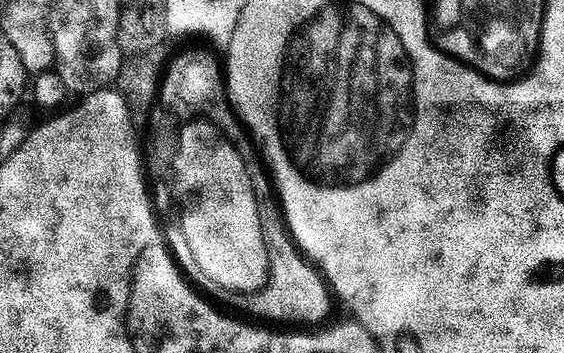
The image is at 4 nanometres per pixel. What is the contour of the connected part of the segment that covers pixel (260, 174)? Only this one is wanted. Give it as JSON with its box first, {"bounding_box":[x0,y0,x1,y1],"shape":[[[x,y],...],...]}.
{"bounding_box":[158,50,334,328],"shape":[[[184,50],[181,54],[174,55],[173,58],[171,55],[170,61],[162,71],[158,98],[167,99],[168,106],[176,111],[184,111],[186,104],[196,106],[197,109],[209,109],[213,113],[213,118],[230,130],[232,139],[236,140],[235,145],[240,145],[240,151],[243,151],[244,158],[248,160],[250,184],[254,188],[258,216],[262,224],[262,236],[266,244],[268,278],[265,279],[259,290],[233,293],[231,295],[232,302],[238,309],[253,314],[253,316],[248,316],[256,320],[263,320],[268,324],[299,324],[304,328],[315,327],[327,319],[324,317],[331,312],[332,302],[334,306],[330,287],[324,281],[319,269],[301,253],[296,243],[292,241],[286,229],[277,195],[274,193],[273,183],[270,181],[269,171],[262,165],[257,147],[254,145],[253,139],[246,133],[245,127],[229,99],[226,89],[226,74],[222,69],[221,59],[219,62],[211,54],[213,51],[208,50]]]}

